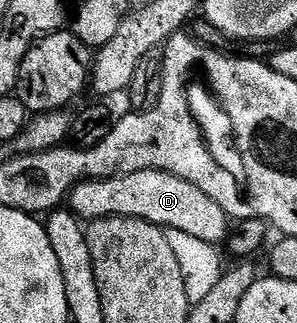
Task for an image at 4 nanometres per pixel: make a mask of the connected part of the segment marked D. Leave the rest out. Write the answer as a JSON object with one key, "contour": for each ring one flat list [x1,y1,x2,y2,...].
{"contour":[[139,171,109,179,87,179,73,189,70,209,81,221,130,217,198,237,198,241,213,245,223,244,230,234,230,217,214,197,206,197,198,185,190,185,190,181,182,181,182,177,174,177,174,173,165,171]]}

